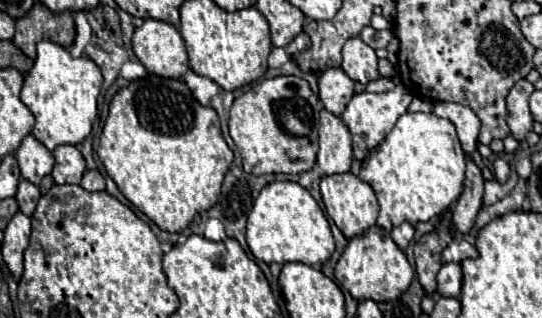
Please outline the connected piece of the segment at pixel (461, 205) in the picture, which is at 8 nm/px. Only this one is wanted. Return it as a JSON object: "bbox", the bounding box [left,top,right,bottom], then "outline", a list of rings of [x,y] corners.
{"bbox":[453,157,485,233],"outline":[[[465,157],[465,161],[467,161],[465,187],[463,193],[459,195],[459,201],[455,201],[453,205],[453,225],[461,233],[467,233],[475,223],[475,217],[483,205],[481,197],[483,197],[483,183],[485,183],[483,173],[475,165],[475,161],[471,157]]]}

